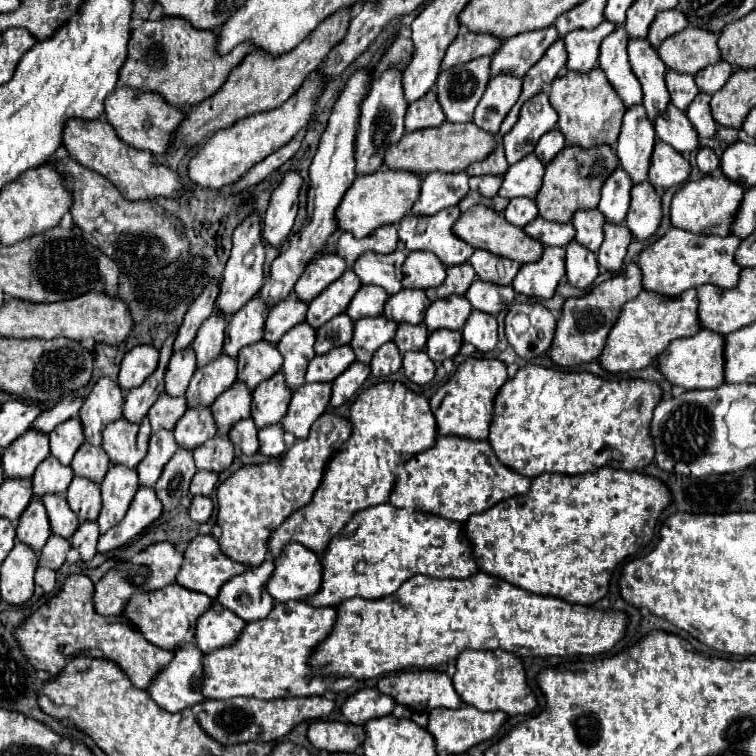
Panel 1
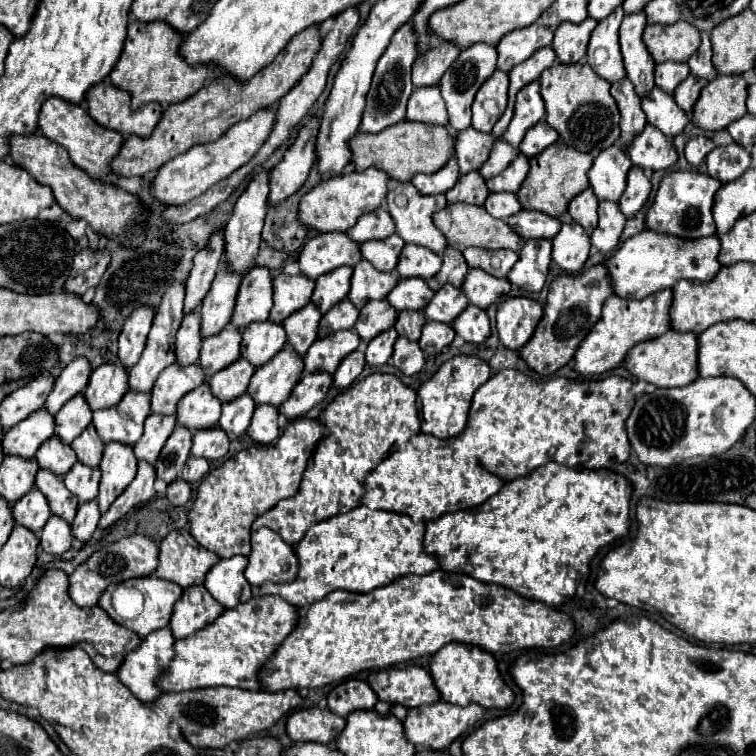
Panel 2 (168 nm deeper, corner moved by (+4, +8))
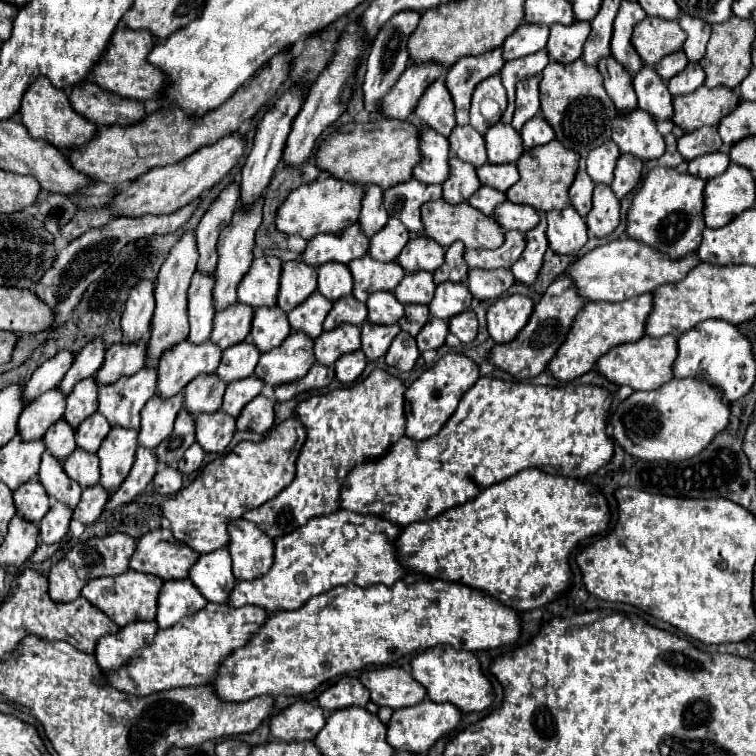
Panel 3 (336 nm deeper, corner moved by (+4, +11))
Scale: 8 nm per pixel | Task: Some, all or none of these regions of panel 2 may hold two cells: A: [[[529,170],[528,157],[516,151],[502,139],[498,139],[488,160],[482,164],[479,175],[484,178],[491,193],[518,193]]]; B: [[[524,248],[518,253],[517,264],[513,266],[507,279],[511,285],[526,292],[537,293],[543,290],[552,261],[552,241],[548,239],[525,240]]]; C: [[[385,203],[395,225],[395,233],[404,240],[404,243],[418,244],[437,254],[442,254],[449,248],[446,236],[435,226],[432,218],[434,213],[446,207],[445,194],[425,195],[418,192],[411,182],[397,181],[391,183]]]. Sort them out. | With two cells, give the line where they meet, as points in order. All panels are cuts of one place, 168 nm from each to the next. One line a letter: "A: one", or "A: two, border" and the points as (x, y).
A: two, border (518, 152), (515, 158), (501, 171), (485, 180)
B: one
C: one

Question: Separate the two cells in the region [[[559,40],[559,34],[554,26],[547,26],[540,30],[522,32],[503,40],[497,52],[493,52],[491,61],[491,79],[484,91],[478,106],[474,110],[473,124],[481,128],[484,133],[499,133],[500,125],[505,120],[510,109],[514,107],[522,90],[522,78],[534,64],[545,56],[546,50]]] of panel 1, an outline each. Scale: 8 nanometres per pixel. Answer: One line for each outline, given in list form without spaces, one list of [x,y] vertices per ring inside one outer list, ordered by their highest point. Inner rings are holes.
[[[554,26],[522,32],[503,40],[492,55],[491,77],[511,75],[522,79],[557,40],[559,34]]]
[[[493,76],[488,82],[478,106],[474,110],[473,124],[484,133],[499,133],[500,125],[514,107],[522,90],[522,80],[517,76]]]

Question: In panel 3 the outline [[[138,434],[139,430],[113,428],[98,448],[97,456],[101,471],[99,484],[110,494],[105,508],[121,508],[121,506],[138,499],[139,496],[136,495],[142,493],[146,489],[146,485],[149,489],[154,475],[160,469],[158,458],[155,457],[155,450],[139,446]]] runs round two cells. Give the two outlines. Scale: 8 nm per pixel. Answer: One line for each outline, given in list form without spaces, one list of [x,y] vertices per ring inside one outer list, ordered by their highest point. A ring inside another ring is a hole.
[[[113,428],[98,448],[99,484],[108,494],[117,491],[134,464],[139,430]]]
[[[139,446],[130,473],[128,473],[119,489],[110,494],[105,508],[121,508],[121,506],[138,499],[139,496],[136,495],[142,493],[146,489],[146,485],[149,489],[153,477],[159,469],[160,464],[158,458],[155,457],[155,450]]]

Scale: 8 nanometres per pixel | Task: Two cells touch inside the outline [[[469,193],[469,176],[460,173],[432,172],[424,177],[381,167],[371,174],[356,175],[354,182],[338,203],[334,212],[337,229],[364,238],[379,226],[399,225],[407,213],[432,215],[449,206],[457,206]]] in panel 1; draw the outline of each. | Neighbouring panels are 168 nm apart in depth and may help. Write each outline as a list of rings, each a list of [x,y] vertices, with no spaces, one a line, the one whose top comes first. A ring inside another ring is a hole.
[[[381,167],[371,174],[356,175],[334,212],[337,229],[350,232],[356,238],[364,238],[379,226],[399,225],[399,221],[411,213],[419,196],[419,185],[422,185],[422,177],[404,170]]]
[[[432,172],[422,177],[419,196],[412,206],[414,215],[432,215],[449,206],[457,206],[469,193],[469,176],[460,173]]]

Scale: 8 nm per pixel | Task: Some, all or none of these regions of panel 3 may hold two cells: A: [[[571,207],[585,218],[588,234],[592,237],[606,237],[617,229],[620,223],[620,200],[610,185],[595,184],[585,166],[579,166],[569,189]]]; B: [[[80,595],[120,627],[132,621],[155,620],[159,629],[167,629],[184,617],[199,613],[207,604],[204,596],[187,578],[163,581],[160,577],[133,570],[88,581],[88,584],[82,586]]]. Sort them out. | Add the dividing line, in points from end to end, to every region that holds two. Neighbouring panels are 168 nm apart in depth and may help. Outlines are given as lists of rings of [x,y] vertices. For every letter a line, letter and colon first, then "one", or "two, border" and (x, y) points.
A: two, border (595, 184), (592, 191), (591, 206), (585, 217)
B: two, border (164, 581), (157, 594), (155, 619)

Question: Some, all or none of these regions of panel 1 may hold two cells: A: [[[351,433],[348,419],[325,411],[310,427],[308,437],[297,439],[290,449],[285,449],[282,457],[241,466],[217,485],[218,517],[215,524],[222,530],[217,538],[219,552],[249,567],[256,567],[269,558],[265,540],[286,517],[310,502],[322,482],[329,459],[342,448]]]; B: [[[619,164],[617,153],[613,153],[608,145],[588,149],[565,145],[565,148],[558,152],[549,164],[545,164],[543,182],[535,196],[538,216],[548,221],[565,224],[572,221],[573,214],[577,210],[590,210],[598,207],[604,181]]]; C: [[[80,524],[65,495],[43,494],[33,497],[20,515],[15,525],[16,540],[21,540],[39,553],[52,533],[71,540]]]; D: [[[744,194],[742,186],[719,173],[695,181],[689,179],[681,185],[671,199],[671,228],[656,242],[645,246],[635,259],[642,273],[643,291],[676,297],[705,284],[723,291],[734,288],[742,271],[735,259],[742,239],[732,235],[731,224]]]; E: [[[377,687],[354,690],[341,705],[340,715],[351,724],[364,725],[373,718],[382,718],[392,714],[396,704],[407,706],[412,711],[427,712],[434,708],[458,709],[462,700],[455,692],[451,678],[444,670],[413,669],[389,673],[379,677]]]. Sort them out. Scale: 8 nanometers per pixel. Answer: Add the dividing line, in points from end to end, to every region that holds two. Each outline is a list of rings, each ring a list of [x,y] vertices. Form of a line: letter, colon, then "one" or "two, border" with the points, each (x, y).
A: one
B: one
C: two, border (41, 497), (41, 503), (45, 508), (52, 532)
D: two, border (671, 227), (681, 228), (692, 234), (715, 234), (718, 236), (730, 234)
E: two, border (377, 686), (379, 691), (388, 695), (396, 703)

